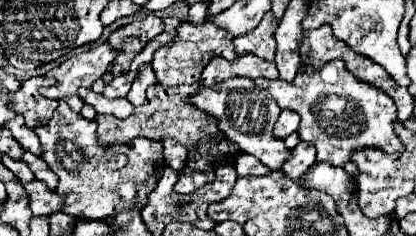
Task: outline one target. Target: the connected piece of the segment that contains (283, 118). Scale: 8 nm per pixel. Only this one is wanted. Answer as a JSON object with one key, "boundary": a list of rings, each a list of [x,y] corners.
{"boundary":[[[283,110],[281,116],[279,116],[279,120],[275,122],[275,136],[287,138],[289,134],[293,134],[299,128],[299,122],[301,122],[301,118],[297,116],[297,112]]]}

